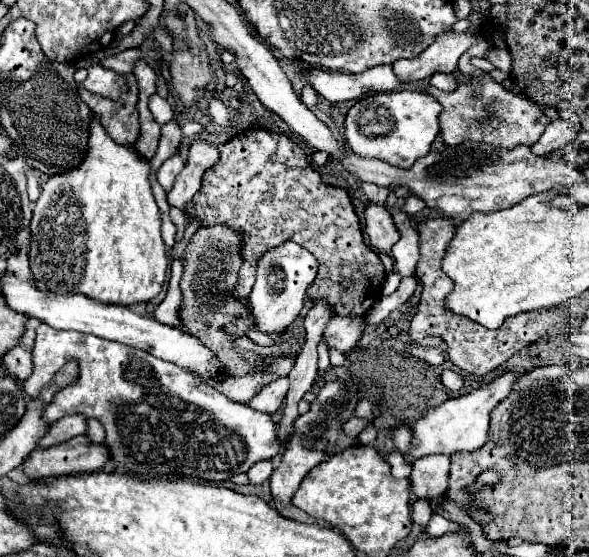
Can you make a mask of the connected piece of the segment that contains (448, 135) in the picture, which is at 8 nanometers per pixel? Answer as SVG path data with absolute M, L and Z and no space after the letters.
M458 75L458 89L452 93L440 91L432 85L426 87L426 93L434 95L442 103L440 127L442 139L446 145L456 147L464 141L482 141L498 149L512 149L518 145L534 145L550 123L544 111L524 95L516 95L496 83L490 75L482 75L478 85L470 83L470 75Z

